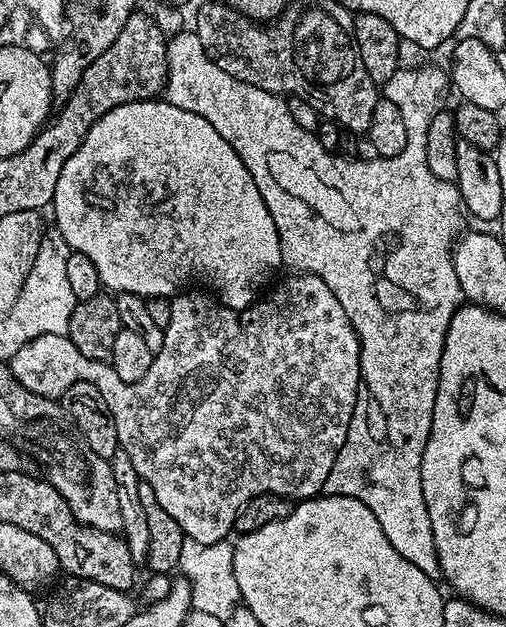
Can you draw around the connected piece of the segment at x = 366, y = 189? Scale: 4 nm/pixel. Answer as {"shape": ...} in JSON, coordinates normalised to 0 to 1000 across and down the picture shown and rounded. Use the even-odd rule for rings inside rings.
{"shape":[[[389,59],[383,65],[383,132],[379,129],[328,129],[324,144],[326,159],[338,161],[348,171],[364,171],[364,177],[379,177],[387,183],[395,183],[395,190],[411,190],[411,196],[419,196],[419,203],[427,203],[427,209],[435,209],[435,217],[451,222],[451,228],[458,228],[458,241],[466,241],[466,247],[474,247],[474,254],[482,254],[482,266],[490,266],[490,273],[498,273],[498,285],[506,285],[506,298],[514,298],[514,311],[522,311],[522,330],[530,330],[530,338],[538,343],[538,356],[545,356],[545,368],[557,383],[557,415],[567,424],[583,423],[583,431],[599,435],[615,435],[632,445],[640,445],[640,451],[648,451],[648,458],[656,458],[656,470],[664,470],[664,477],[672,477],[672,490],[680,490],[680,496],[688,502],[688,509],[696,515],[696,522],[708,536],[708,545],[715,558],[711,560],[711,592],[715,593],[715,619],[704,636],[704,649],[696,662],[696,675],[688,675],[688,694],[680,713],[672,713],[672,726],[664,726],[664,738],[656,738],[656,751],[648,751],[648,764],[640,770],[636,786],[648,793],[680,791],[708,796],[711,802],[719,802],[719,809],[727,809],[727,815],[735,815],[735,821],[743,821],[745,831],[751,833],[751,841],[759,841],[759,853],[767,853],[767,866],[775,866],[775,872],[783,872],[783,879],[791,879],[791,885],[798,885],[798,892],[806,892],[806,898],[814,898],[820,904],[830,904],[830,911],[838,911],[838,917],[864,922],[870,909],[866,904],[866,887],[862,885],[862,866],[854,853],[854,828],[846,828],[846,809],[838,802],[838,777],[830,770],[830,738],[838,732],[838,713],[846,713],[846,694],[854,687],[854,662],[858,660],[858,644],[862,643],[862,624],[866,622],[866,587],[870,585],[870,573],[877,560],[877,547],[881,545],[881,530],[885,528],[885,515],[893,515],[893,502],[915,485],[913,459],[909,458],[909,445],[901,442],[897,431],[897,407],[895,396],[915,370],[913,346],[917,348],[917,329],[913,313],[905,309],[905,298],[899,290],[879,289],[877,285],[862,285],[862,279],[854,279],[852,268],[846,266],[846,196],[854,196],[854,190],[875,172],[874,147],[885,142],[885,116],[879,108],[864,110],[858,104],[834,104],[828,110],[802,110],[789,107],[783,120],[775,120],[775,126],[767,126],[759,137],[761,159],[783,164],[783,171],[791,171],[791,183],[798,183],[798,204],[806,209],[806,228],[798,228],[798,241],[791,241],[791,247],[775,247],[773,250],[751,250],[745,247],[733,249],[733,257],[690,257],[684,250],[672,249],[666,242],[648,239],[630,228],[626,217],[621,212],[601,209],[601,203],[593,203],[593,196],[585,196],[585,190],[577,190],[577,177],[569,166],[567,156],[547,150],[522,145],[514,139],[498,139],[498,132],[482,132],[458,126],[458,120],[451,120],[451,113],[435,113],[435,107],[427,107],[427,100],[419,100],[419,94],[411,94],[411,88],[403,81],[403,75],[395,75],[395,62]]]}

